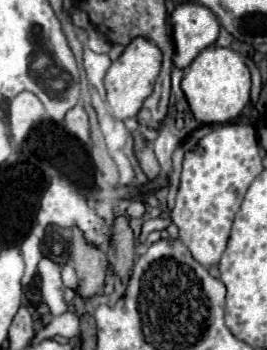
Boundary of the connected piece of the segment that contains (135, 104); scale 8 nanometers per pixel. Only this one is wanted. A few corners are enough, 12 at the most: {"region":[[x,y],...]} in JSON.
{"region":[[133,39],[105,75],[117,119],[135,117],[151,95],[161,51]]}

